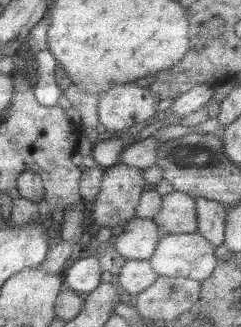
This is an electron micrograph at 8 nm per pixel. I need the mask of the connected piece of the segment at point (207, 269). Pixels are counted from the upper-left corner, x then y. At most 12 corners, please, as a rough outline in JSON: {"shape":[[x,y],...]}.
{"shape":[[196,232],[162,234],[147,261],[157,276],[200,283],[217,262]]}

